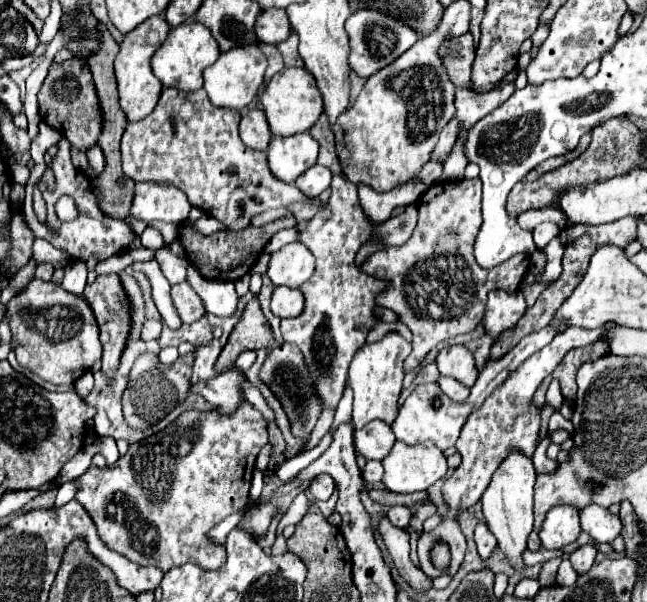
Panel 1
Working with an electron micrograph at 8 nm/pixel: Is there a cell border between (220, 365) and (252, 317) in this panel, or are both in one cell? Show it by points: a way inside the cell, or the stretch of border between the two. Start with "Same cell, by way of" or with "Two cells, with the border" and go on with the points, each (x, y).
Same cell, by way of (239, 340)

